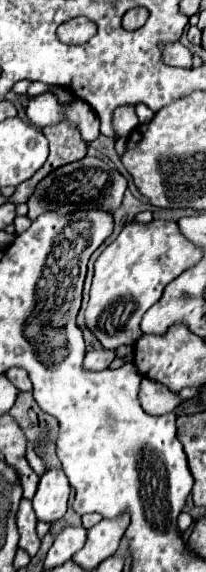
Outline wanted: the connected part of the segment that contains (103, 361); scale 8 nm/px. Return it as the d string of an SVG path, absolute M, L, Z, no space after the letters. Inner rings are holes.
M93 350L93 352L87 352L85 356L85 368L87 370L105 370L109 368L109 364L115 360L115 350Z

